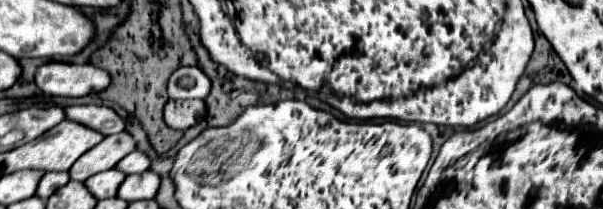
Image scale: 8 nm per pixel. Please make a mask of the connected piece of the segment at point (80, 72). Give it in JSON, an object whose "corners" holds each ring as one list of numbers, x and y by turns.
{"corners":[[45,63,35,71,35,85,51,97,81,97,107,87,109,75,93,65]]}

